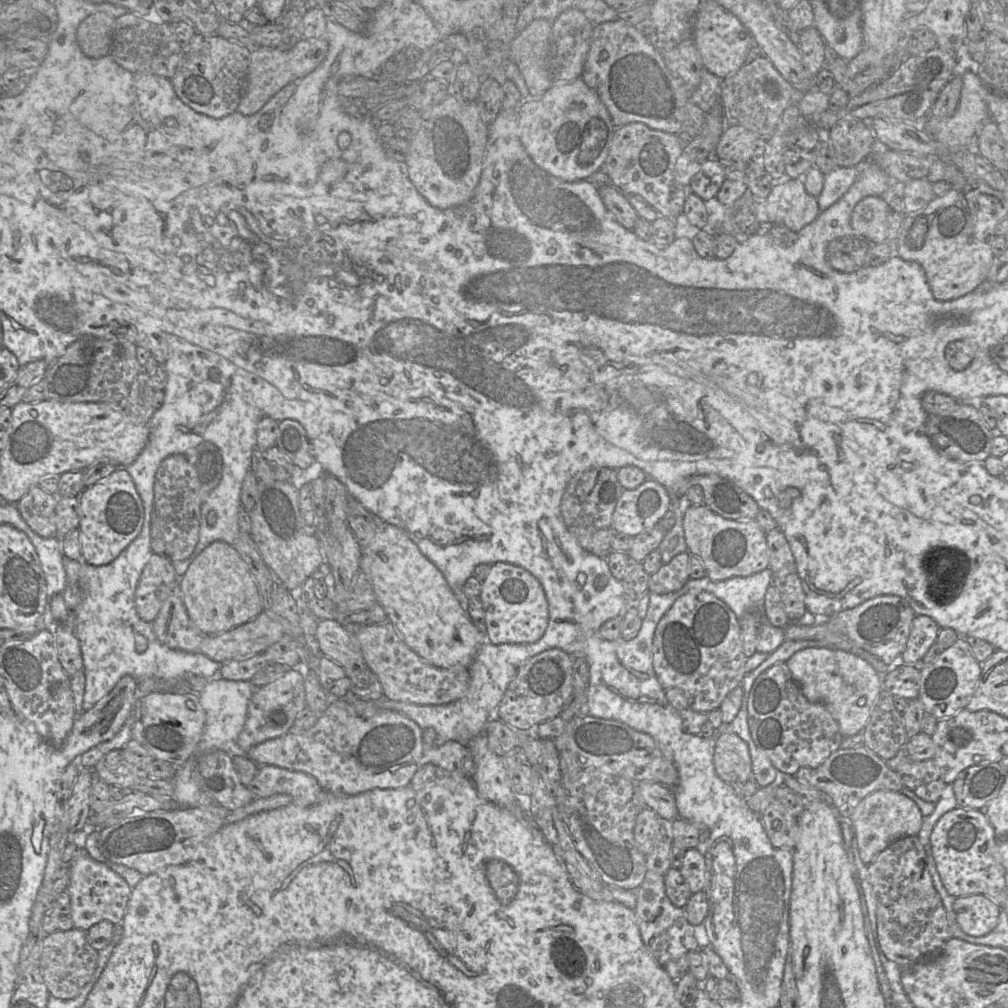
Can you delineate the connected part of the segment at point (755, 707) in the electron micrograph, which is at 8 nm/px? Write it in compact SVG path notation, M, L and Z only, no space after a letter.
M787 663L776 664L761 673L753 683L748 703L748 727L755 745L763 750L780 775L795 776L801 767L817 767L840 748L843 736L829 710L822 703L812 703L801 692Z

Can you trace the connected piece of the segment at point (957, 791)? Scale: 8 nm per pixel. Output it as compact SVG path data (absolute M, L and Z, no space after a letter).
M999 762L980 763L960 772L952 784L958 807L984 810L998 794L1006 774Z

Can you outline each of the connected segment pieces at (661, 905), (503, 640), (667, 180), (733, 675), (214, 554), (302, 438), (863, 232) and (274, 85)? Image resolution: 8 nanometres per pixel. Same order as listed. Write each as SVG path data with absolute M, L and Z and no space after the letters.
M646 871L644 880L637 890L635 911L639 931L643 943L650 951L656 962L666 971L672 980L678 981L688 971L687 956L691 951L696 951L710 944L703 938L702 933L695 926L691 925L685 916L684 909L672 904L665 893L664 875Z
M505 562L492 564L482 582L479 599L483 605L486 641L499 644L529 644L538 641L549 622L548 602L539 580L524 568Z
M632 122L615 128L603 170L613 186L625 195L641 197L659 216L673 221L675 228L676 216L670 211L669 197L674 184L675 163L681 151L681 143L675 134Z
M709 592L688 593L680 596L667 611L667 613L659 621L653 638L652 644L652 661L655 675L664 690L669 688L680 689L688 700L689 708L701 713L709 713L718 709L723 700L739 685L741 685L745 674L745 664L747 657L743 652L739 620L733 611L719 598Z
M220 540L212 542L192 561L178 585L189 618L206 634L227 632L263 611L257 583L246 563L233 545Z
M294 419L278 421L278 434L275 446L287 459L301 469L314 463L314 450L304 427Z
M868 196L862 199L854 207L850 225L857 237L865 239L870 245L878 245L886 242L887 238L888 204L882 197Z
M324 38L302 39L293 48L259 48L251 52L247 82L236 112L242 115L257 113L277 92L290 83L297 83L314 71L325 59L328 42Z

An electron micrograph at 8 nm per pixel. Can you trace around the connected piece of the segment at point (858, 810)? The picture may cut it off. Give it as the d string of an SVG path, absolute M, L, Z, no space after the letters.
M878 790L861 800L850 816L850 822L860 859L868 865L894 840L905 836L916 836L921 829L923 816L915 802L904 794Z

